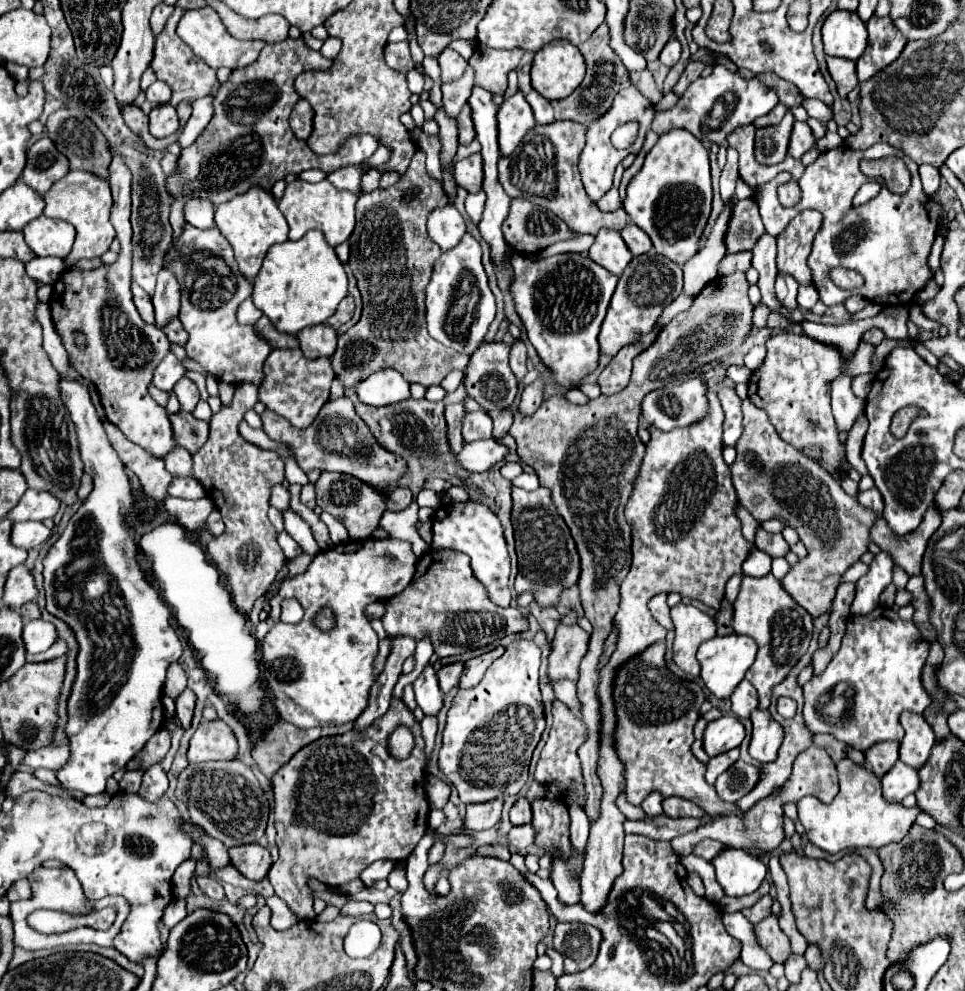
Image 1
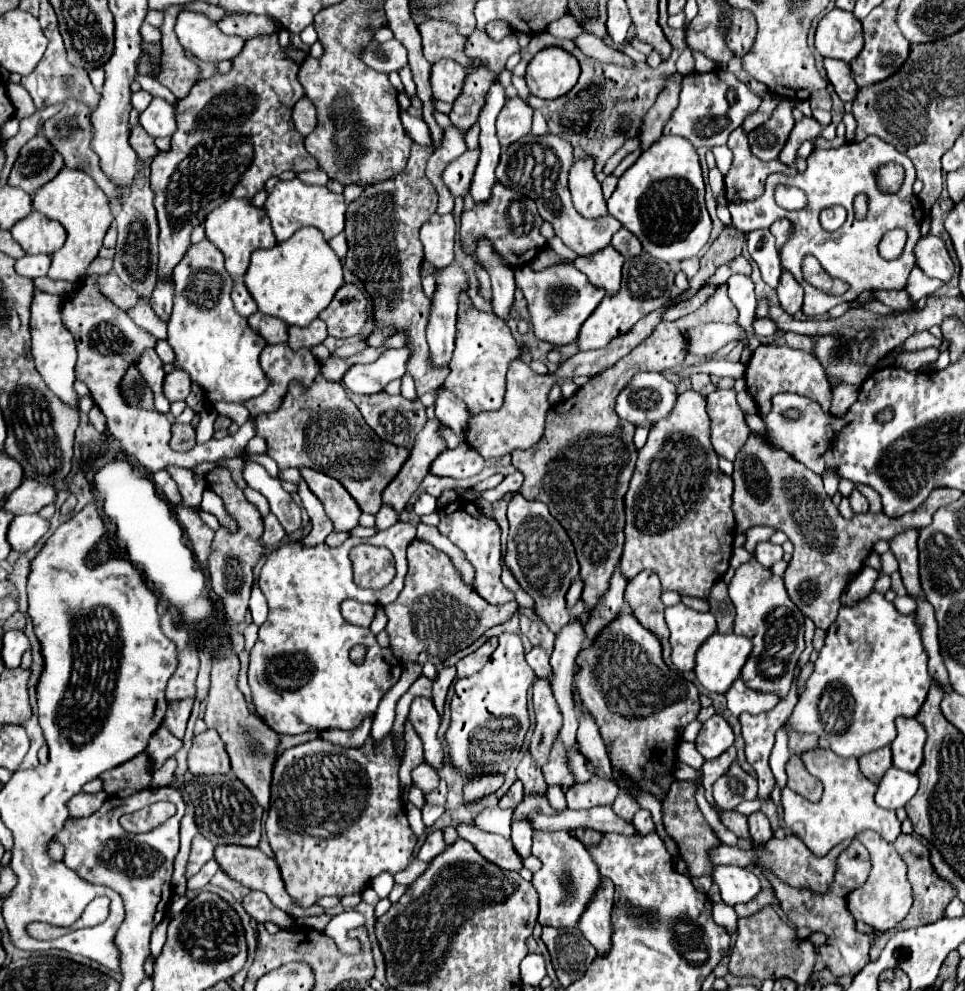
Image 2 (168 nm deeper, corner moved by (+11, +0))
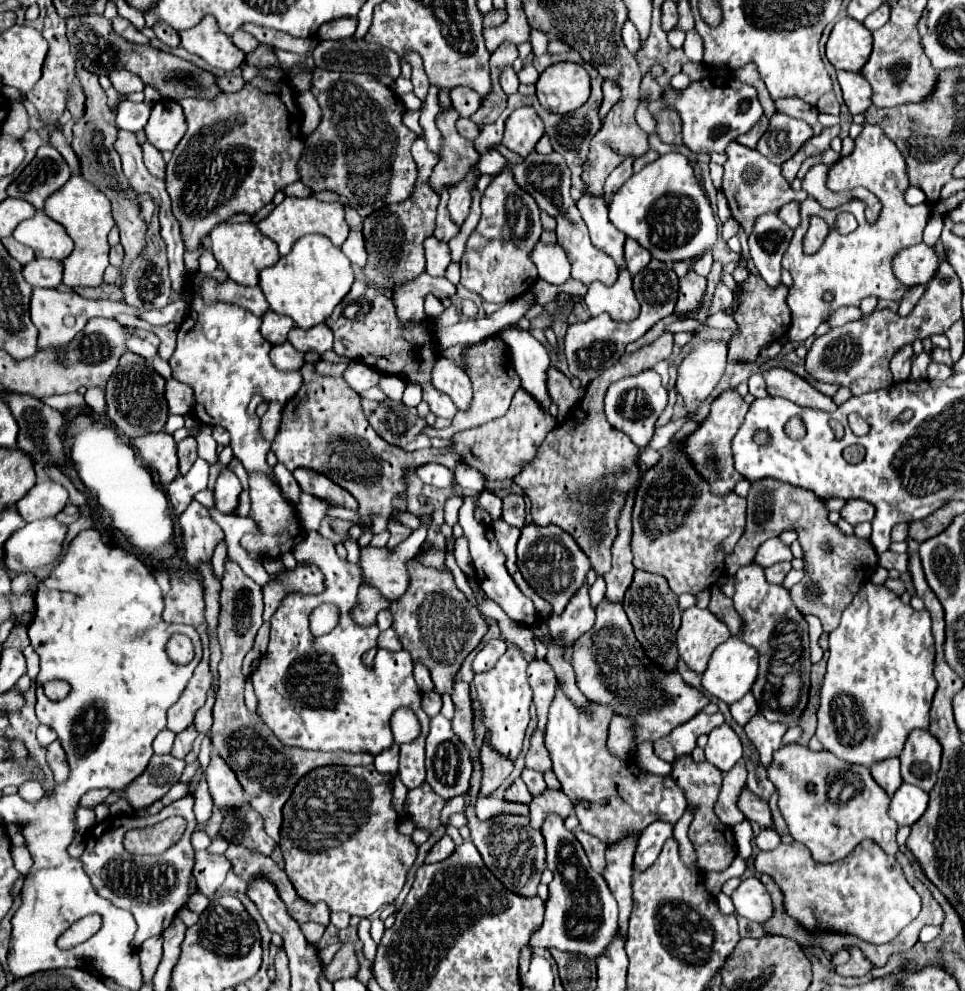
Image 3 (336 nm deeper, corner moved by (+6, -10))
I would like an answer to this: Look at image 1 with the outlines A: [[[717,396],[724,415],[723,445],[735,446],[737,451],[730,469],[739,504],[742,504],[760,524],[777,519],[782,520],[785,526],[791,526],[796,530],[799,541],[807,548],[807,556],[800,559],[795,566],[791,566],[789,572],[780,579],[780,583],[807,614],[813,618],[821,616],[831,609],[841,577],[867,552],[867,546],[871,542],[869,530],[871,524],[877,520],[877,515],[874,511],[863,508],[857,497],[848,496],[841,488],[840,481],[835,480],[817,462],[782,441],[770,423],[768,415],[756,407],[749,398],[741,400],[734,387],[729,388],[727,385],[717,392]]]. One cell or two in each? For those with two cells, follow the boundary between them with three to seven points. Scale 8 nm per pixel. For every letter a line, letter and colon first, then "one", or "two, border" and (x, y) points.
A: two, border (742, 400), (740, 403), (742, 431), (735, 445)

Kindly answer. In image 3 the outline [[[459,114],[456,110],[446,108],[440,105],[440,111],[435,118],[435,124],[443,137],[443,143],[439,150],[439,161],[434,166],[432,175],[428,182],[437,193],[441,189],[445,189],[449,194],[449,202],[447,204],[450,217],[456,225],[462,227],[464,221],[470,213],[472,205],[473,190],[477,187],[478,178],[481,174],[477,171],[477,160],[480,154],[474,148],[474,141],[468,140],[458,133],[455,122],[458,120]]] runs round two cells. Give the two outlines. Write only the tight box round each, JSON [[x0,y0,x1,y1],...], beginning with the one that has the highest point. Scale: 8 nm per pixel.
[[428,105,480,193],[446,163,481,227]]

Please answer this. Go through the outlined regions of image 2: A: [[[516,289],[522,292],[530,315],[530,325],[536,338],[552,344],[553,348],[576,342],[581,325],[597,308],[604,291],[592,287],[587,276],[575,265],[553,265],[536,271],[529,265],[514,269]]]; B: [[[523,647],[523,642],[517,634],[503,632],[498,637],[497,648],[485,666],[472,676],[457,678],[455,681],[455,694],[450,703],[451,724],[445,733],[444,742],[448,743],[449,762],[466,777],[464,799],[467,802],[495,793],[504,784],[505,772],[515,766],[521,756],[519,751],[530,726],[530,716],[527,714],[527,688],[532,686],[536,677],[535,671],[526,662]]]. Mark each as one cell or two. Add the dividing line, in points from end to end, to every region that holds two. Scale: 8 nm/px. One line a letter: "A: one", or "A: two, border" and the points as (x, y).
A: one
B: two, border (503, 774), (501, 772), (483, 772), (466, 777)

